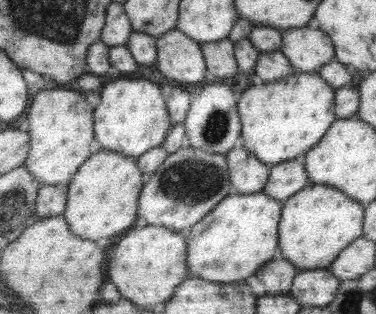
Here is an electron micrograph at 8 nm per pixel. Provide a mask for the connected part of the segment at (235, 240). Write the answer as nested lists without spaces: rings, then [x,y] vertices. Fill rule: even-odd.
[[[232,194],[214,206],[191,232],[187,241],[187,266],[189,276],[209,282],[228,283],[245,280],[268,263],[278,252],[278,227],[281,220],[282,202],[268,195]]]

